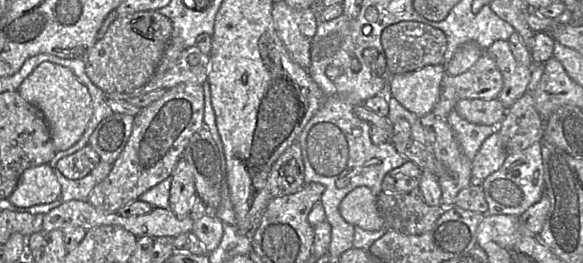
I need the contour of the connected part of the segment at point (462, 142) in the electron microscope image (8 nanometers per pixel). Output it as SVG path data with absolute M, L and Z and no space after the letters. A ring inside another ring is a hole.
M452 110L448 115L448 123L452 128L462 153L473 160L483 141L490 135L499 132L500 124L492 126L472 124Z

